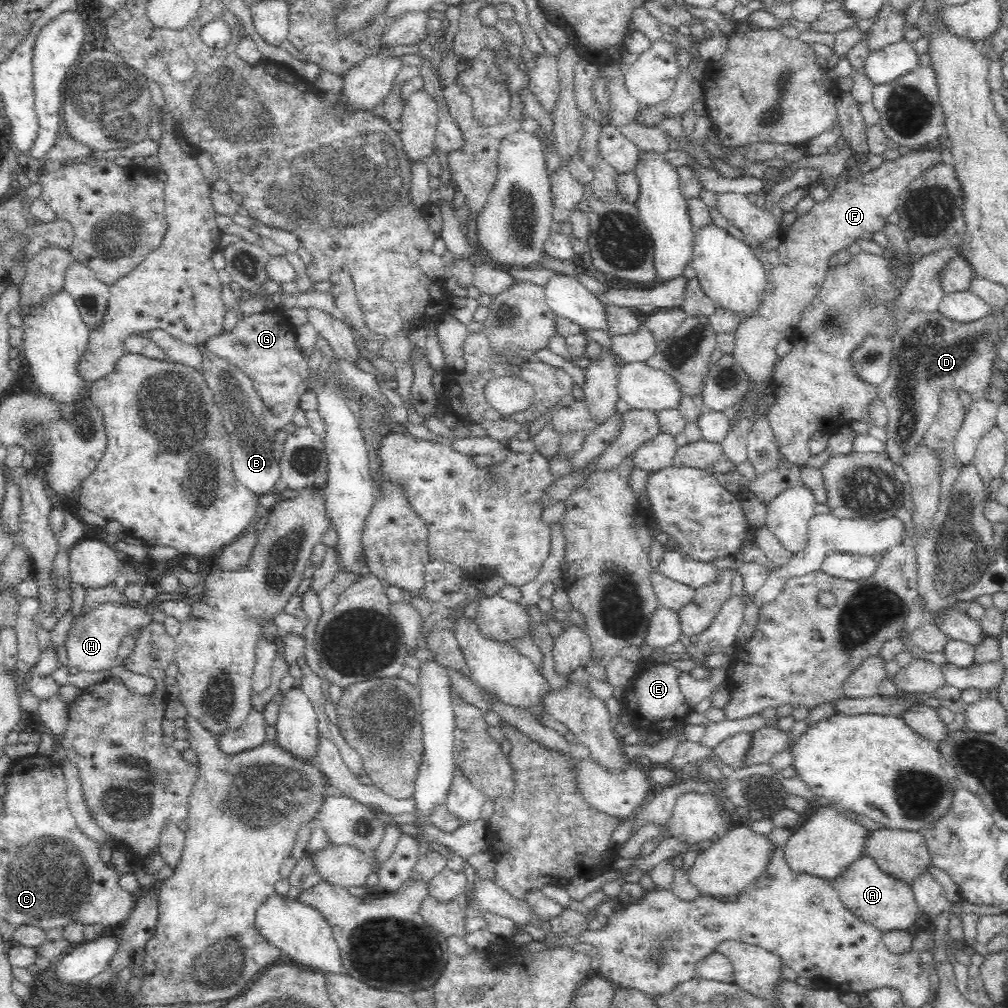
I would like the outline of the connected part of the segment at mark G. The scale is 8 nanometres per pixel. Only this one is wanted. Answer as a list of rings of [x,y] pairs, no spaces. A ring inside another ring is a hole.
[[[279,309],[264,310],[245,315],[238,321],[234,330],[216,336],[205,342],[210,351],[233,362],[251,379],[258,396],[263,402],[263,415],[267,424],[275,432],[284,428],[292,429],[292,417],[298,410],[300,396],[308,388],[308,359],[304,358],[297,344],[295,327]]]

